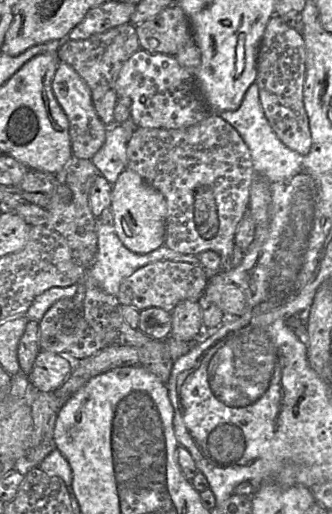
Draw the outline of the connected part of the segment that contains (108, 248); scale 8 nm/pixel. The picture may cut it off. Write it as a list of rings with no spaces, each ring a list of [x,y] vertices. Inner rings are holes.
[[[98,218],[97,224],[97,253],[92,265],[85,270],[84,277],[91,277],[105,292],[117,296],[120,281],[124,274],[130,269],[162,259],[172,259],[186,261],[193,264],[200,264],[198,256],[193,254],[183,254],[171,249],[166,244],[146,253],[137,253],[128,249],[115,232],[115,227],[102,224]]]

